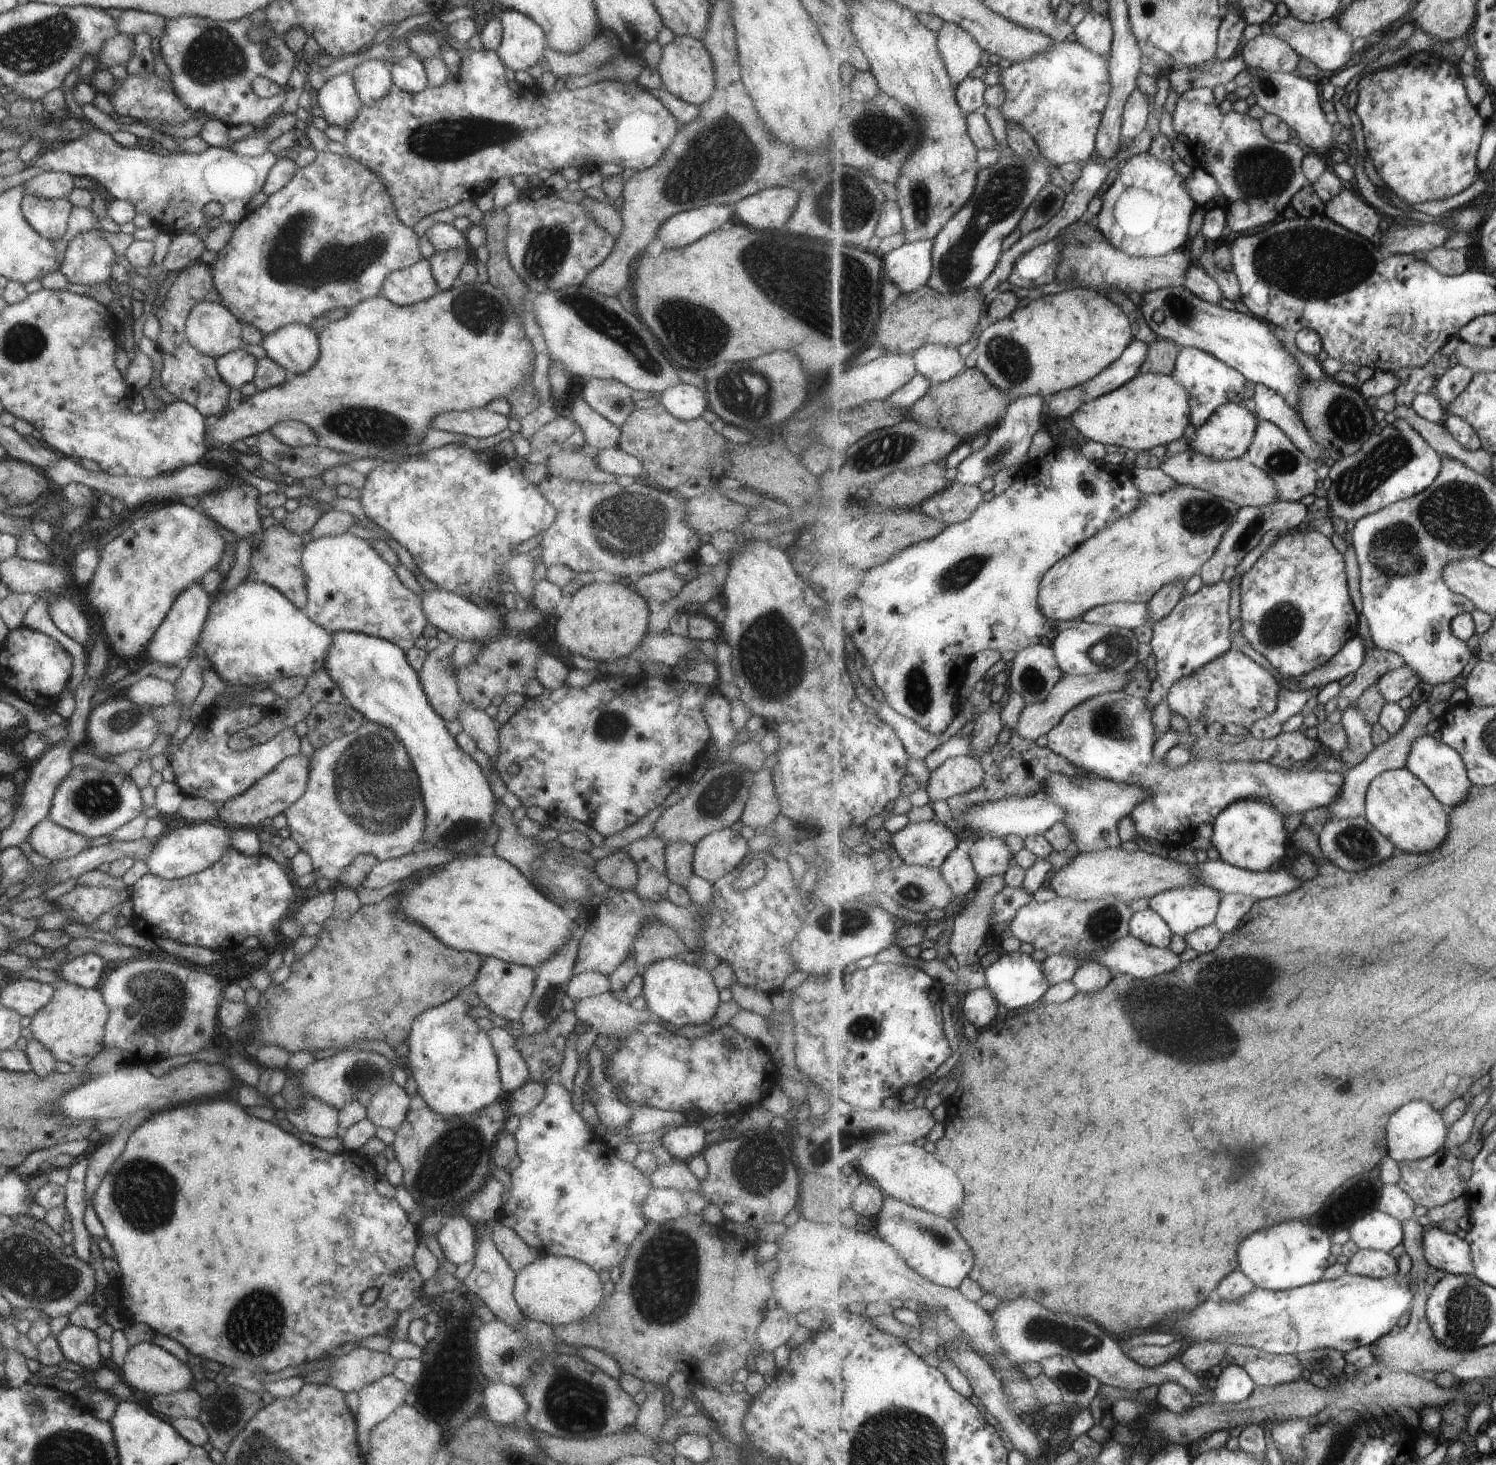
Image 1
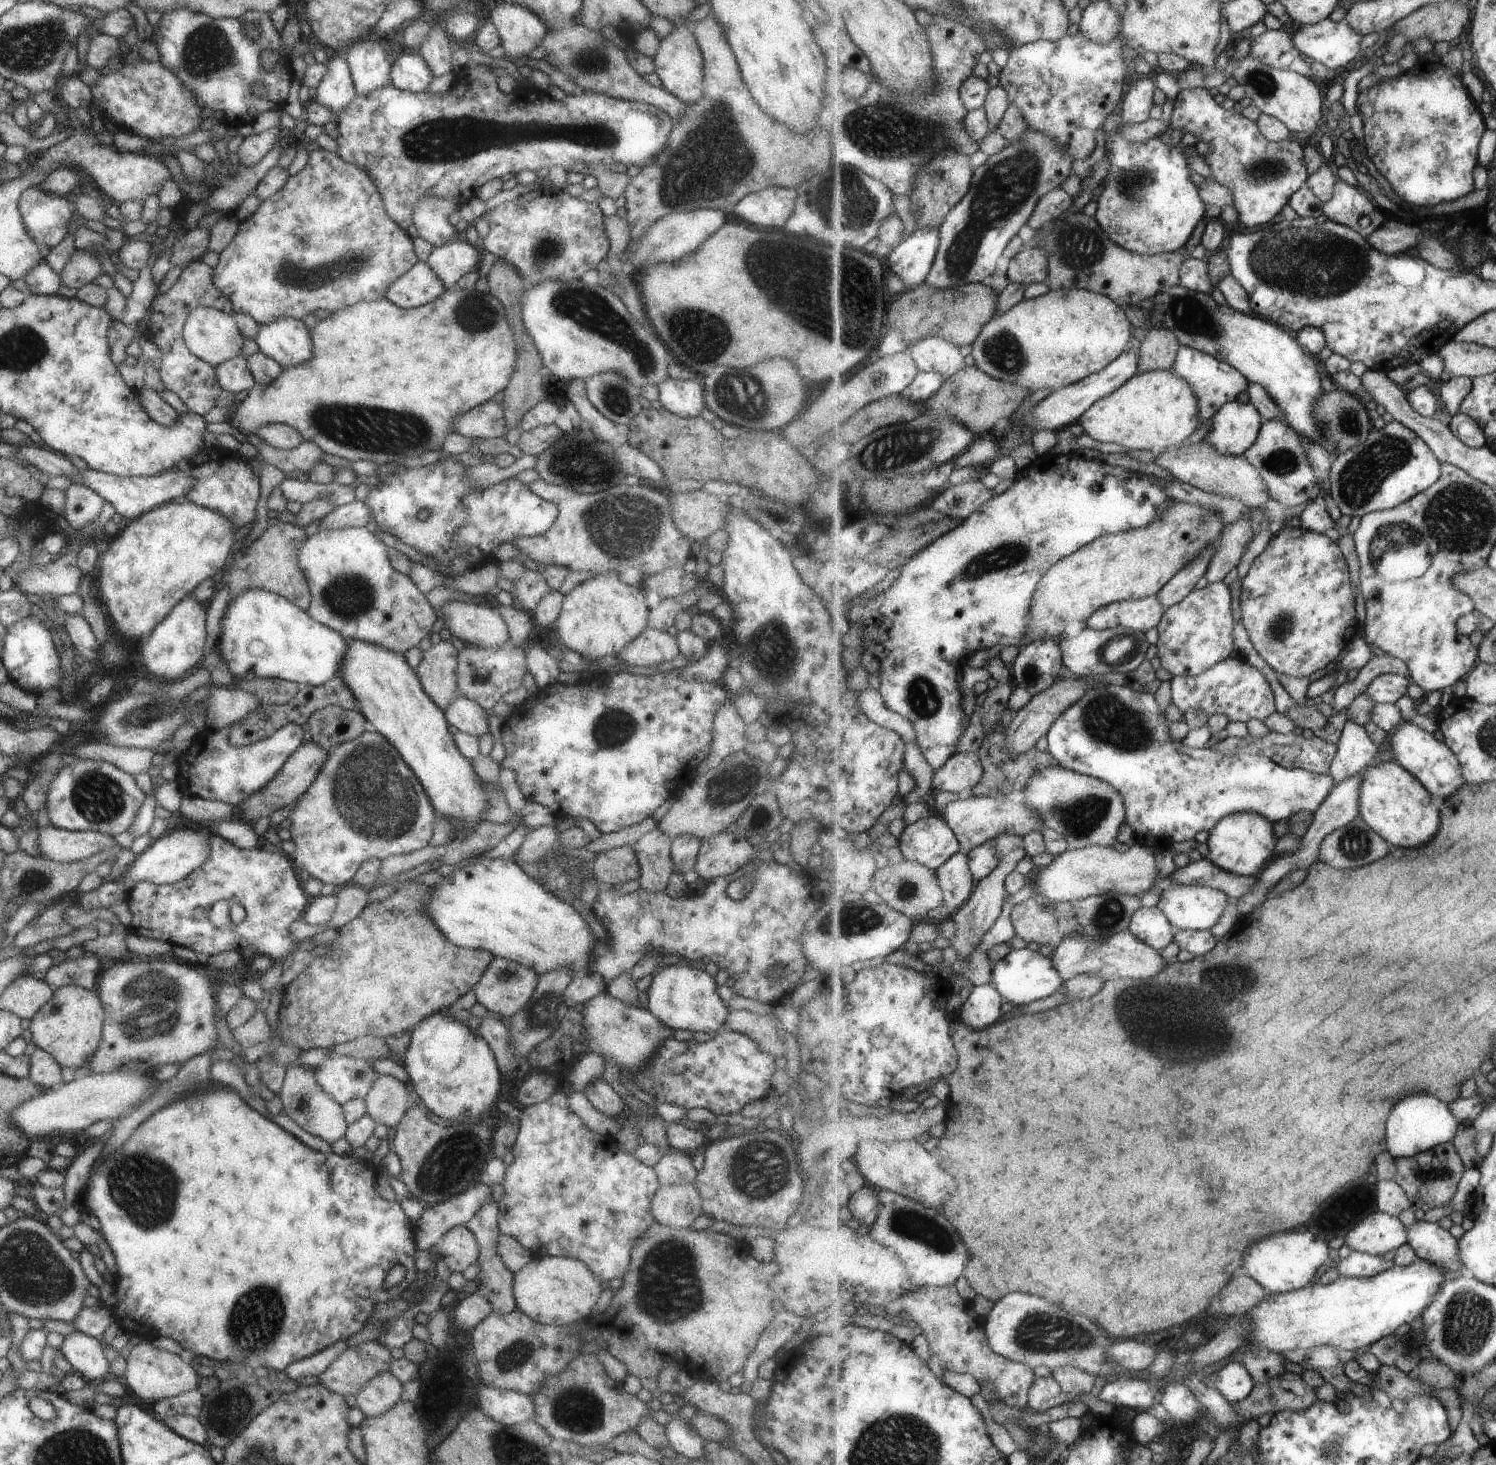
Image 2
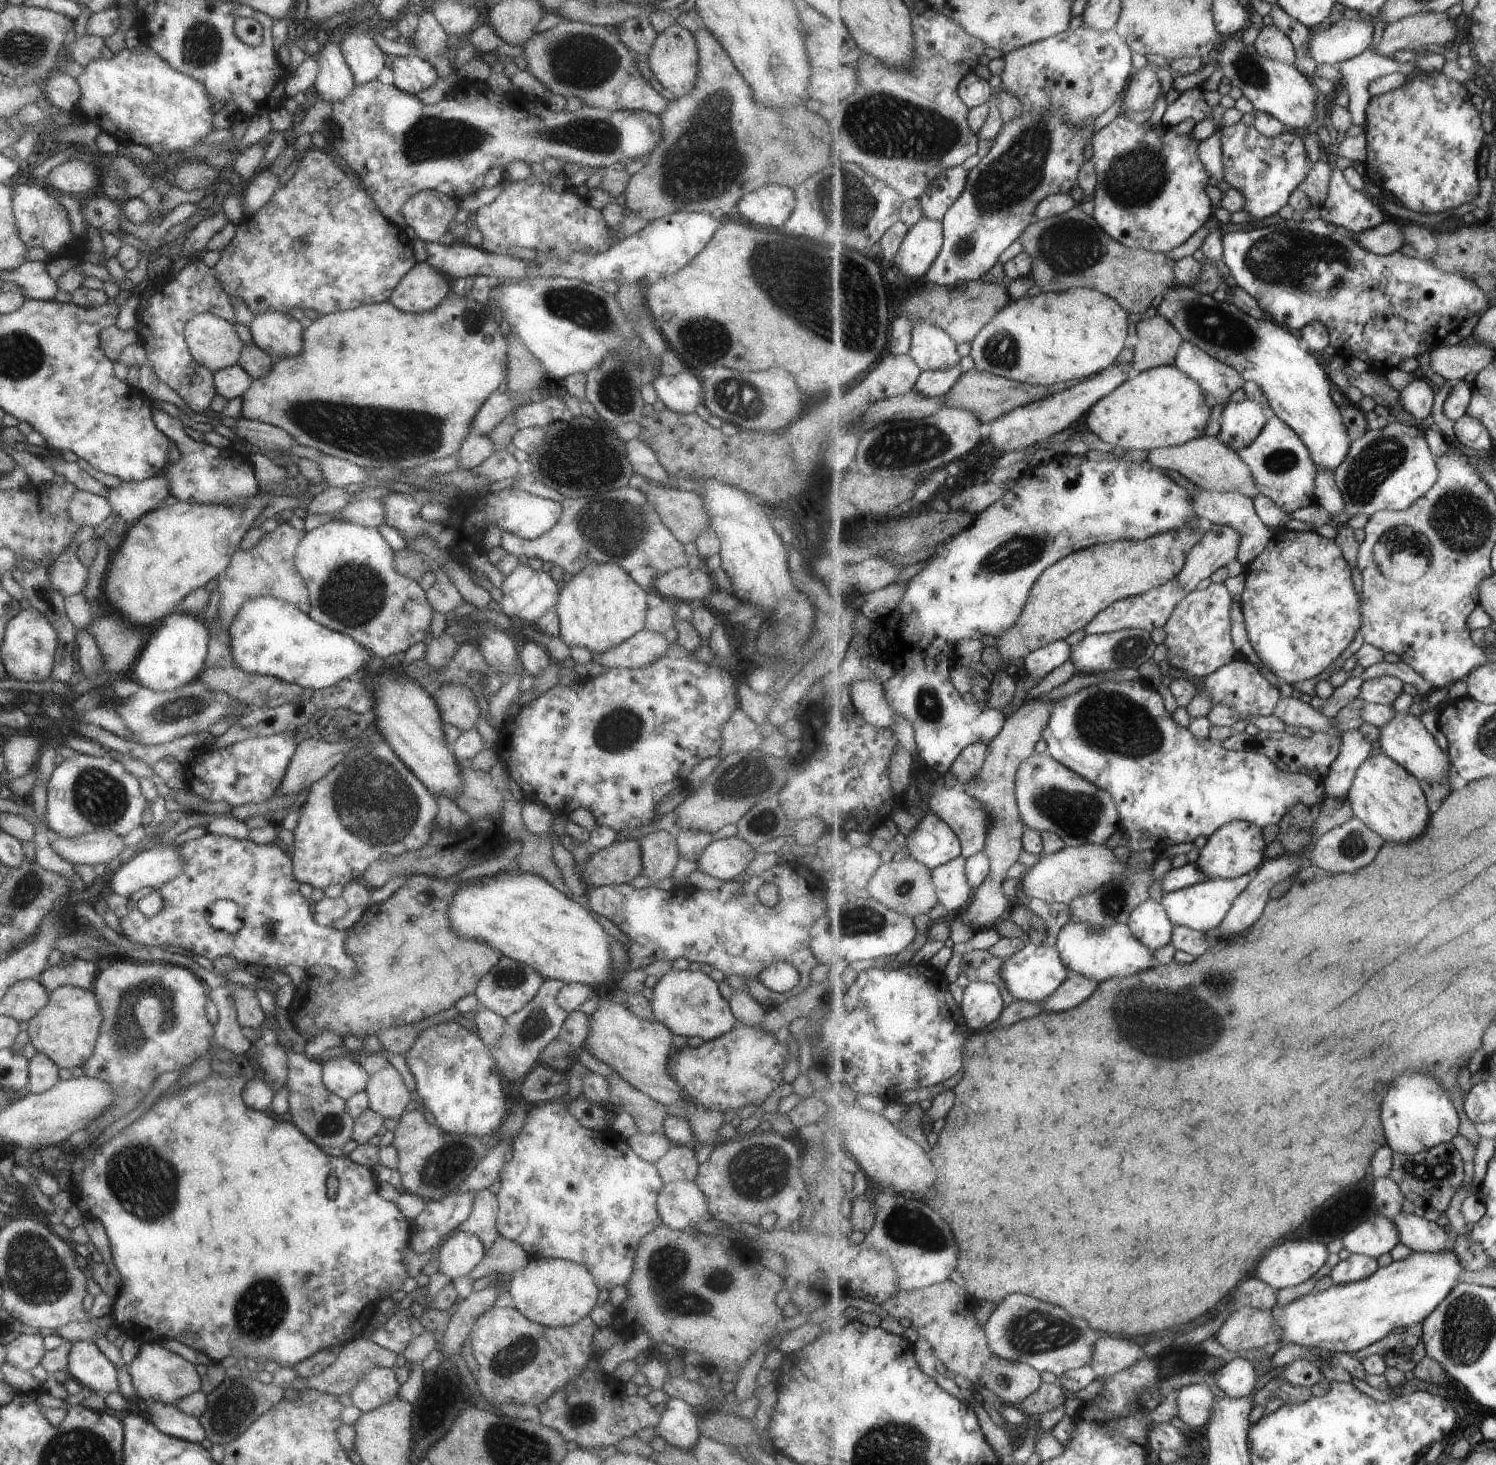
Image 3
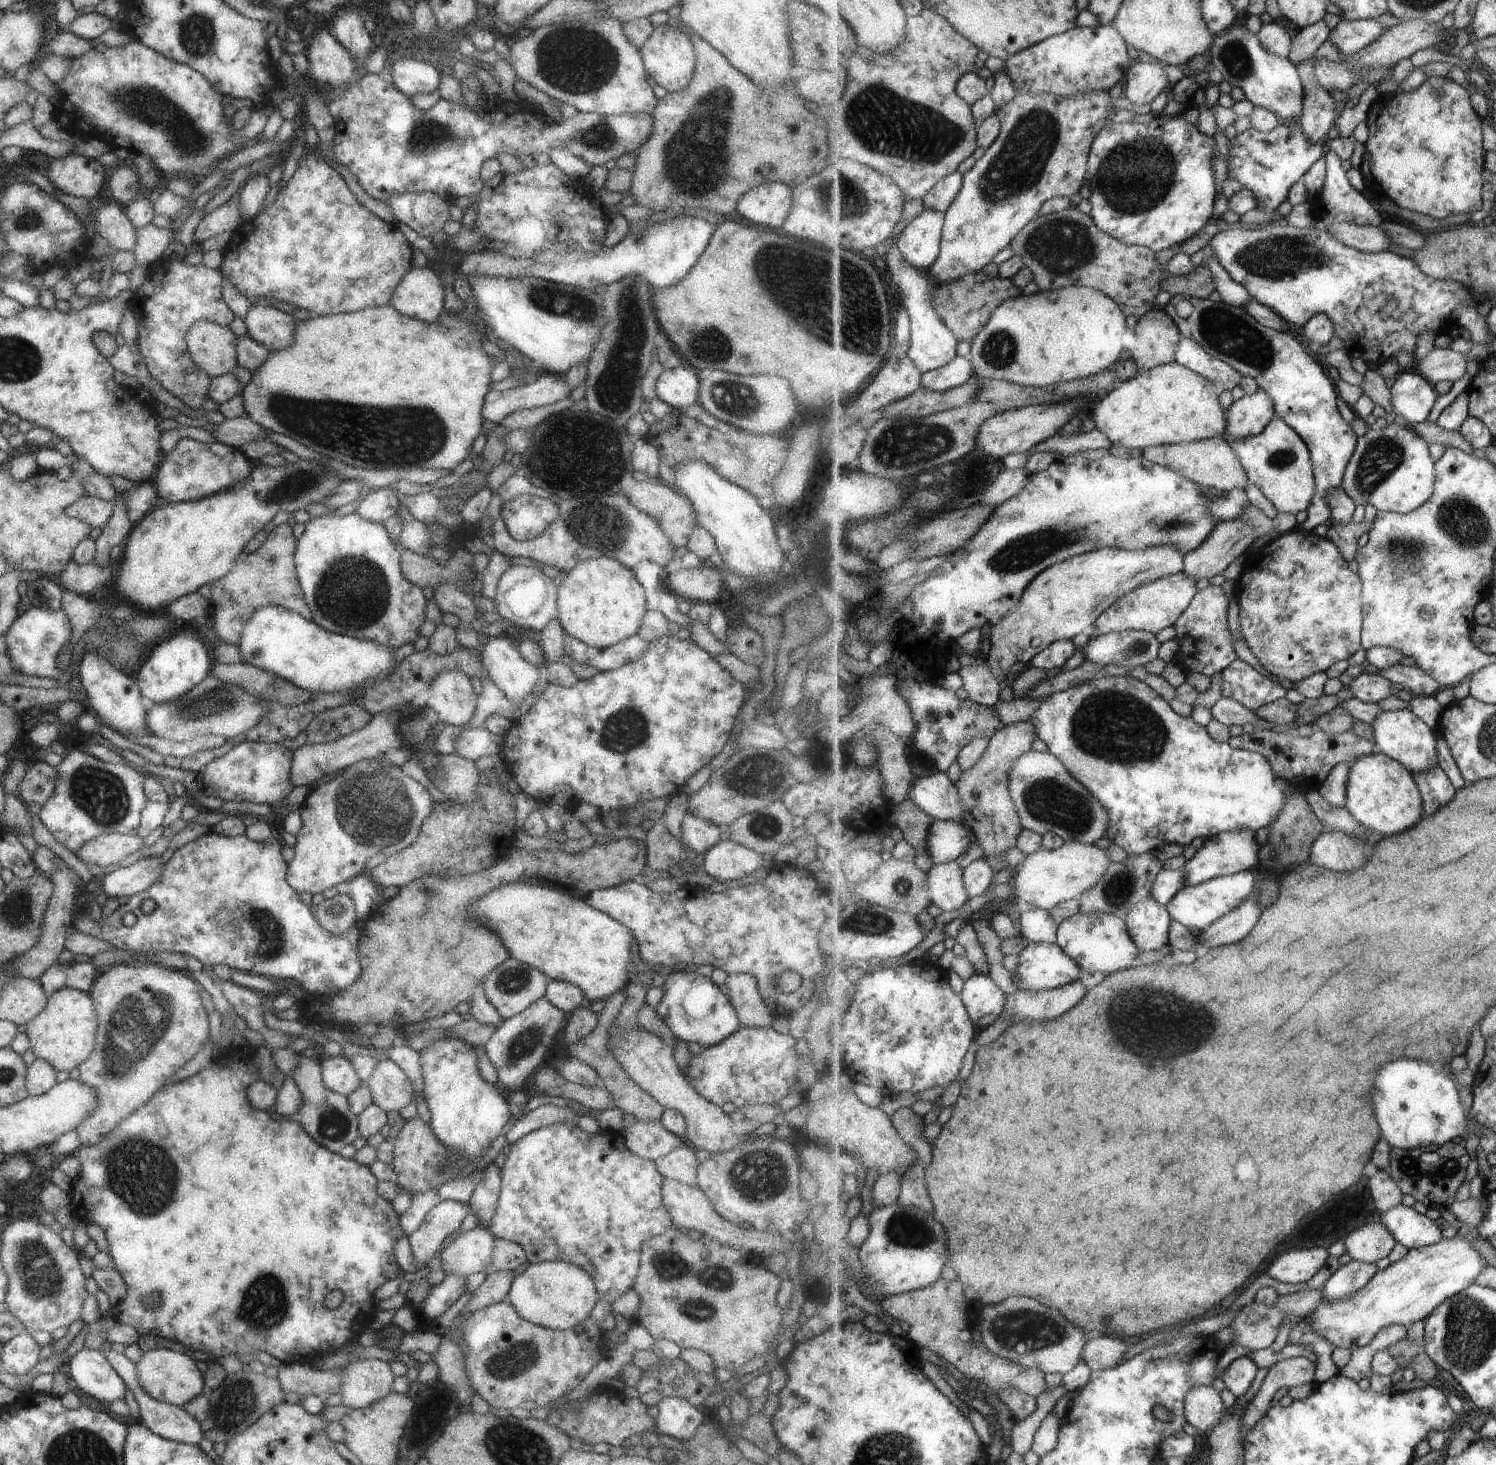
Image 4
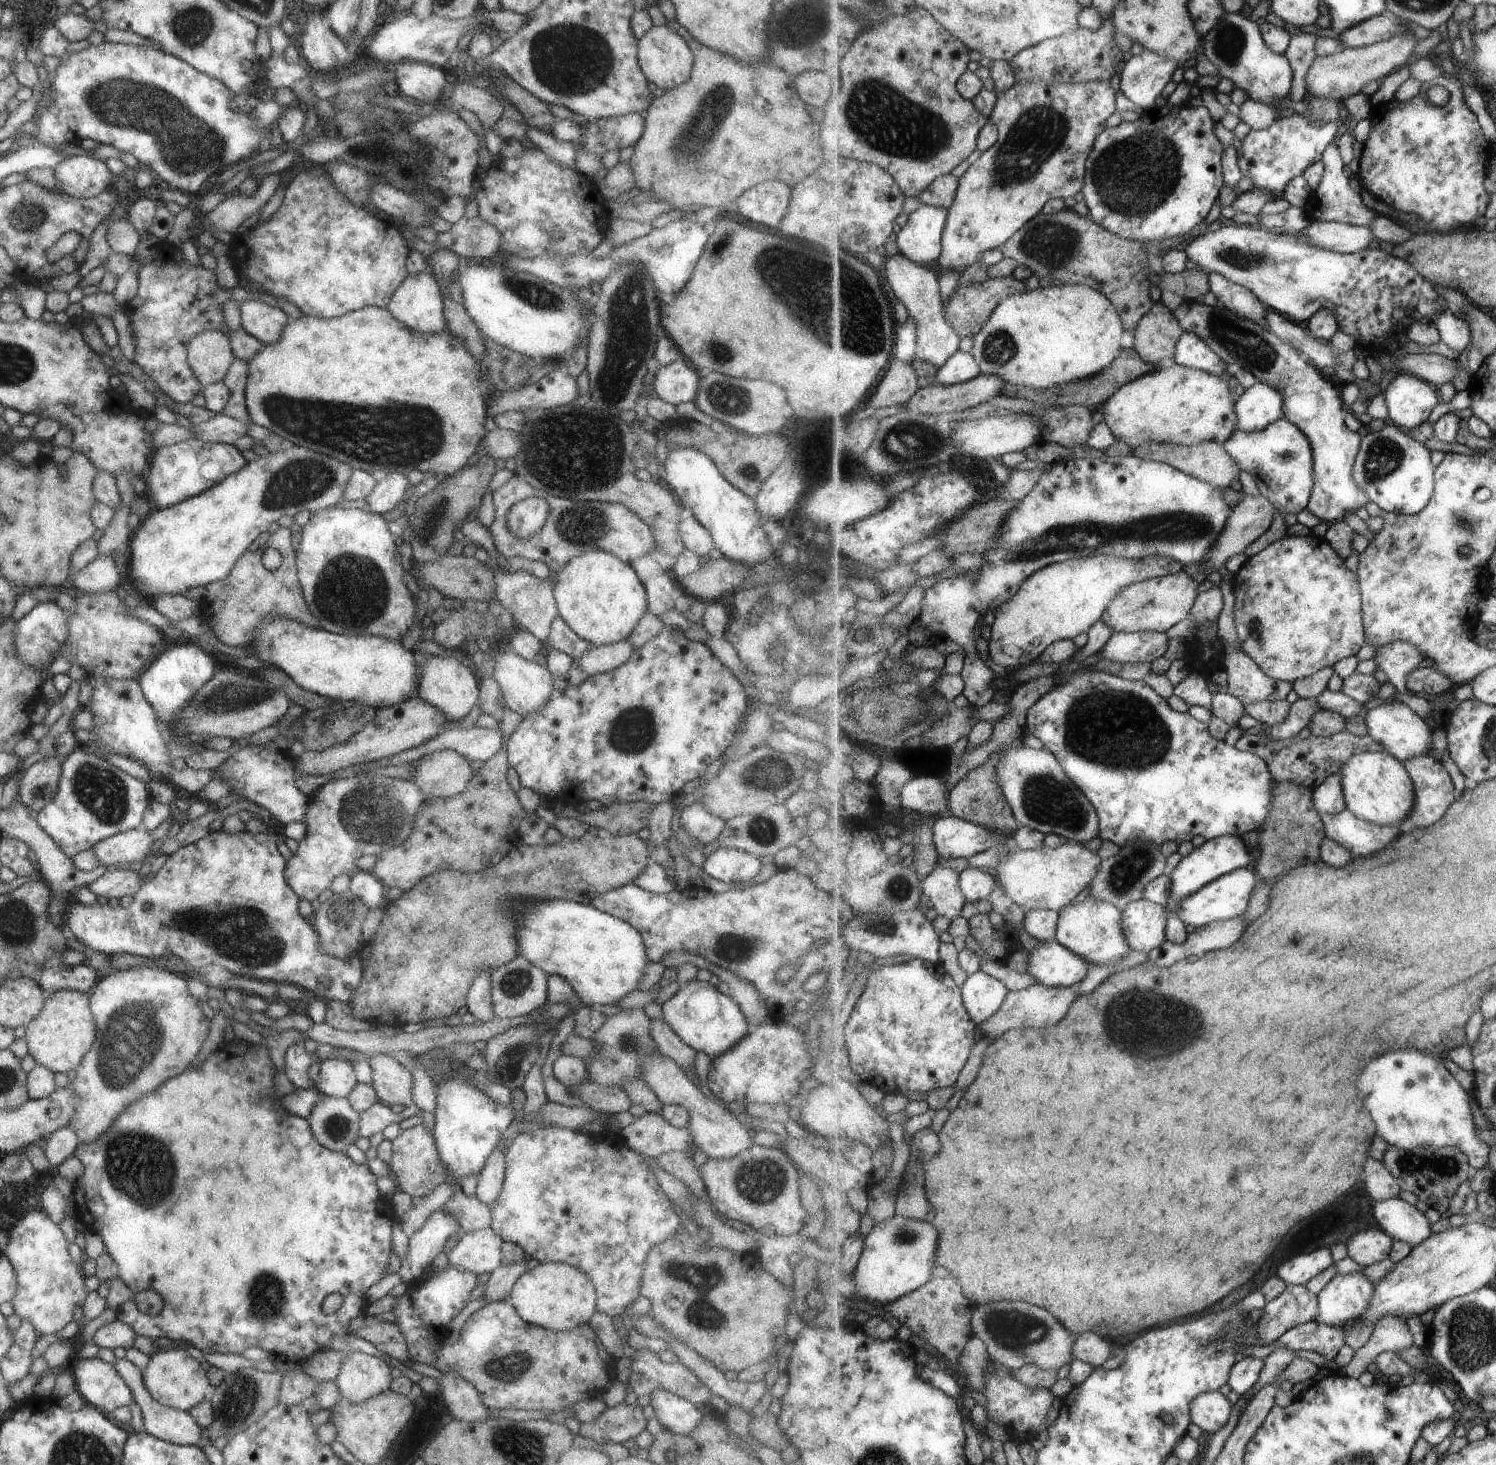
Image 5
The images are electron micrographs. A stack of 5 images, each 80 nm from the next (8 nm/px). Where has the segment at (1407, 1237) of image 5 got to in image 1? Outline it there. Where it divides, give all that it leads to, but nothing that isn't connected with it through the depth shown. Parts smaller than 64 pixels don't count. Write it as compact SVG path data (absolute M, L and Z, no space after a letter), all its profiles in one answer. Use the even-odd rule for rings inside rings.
M1432 1224L1426 1227L1423 1244L1427 1260L1434 1268L1452 1275L1474 1276L1476 1258L1472 1246L1463 1238Z

